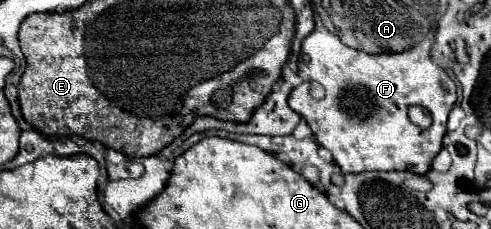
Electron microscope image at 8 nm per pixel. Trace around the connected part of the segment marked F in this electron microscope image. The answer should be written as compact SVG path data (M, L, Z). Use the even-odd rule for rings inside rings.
M320 18L314 20L314 30L302 40L302 52L310 56L310 62L298 64L298 74L304 78L300 86L296 86L288 98L288 104L306 118L312 134L320 146L330 150L334 162L342 168L344 174L350 172L366 172L366 170L410 170L414 174L426 174L432 168L434 156L442 150L442 138L446 134L448 112L456 102L456 84L446 74L444 68L436 66L430 58L430 50L434 44L434 32L428 32L424 40L416 40L414 48L394 54L368 54L362 50L348 48L340 42L340 38L328 32ZM310 82L318 82L324 86L326 96L316 100L310 96ZM410 106L426 108L434 122L432 128L420 128L408 118Z

